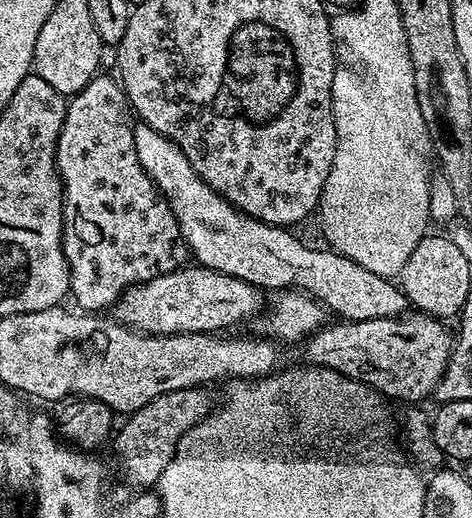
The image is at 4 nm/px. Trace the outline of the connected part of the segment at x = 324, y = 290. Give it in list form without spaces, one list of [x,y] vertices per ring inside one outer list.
[[[143,123],[133,128],[132,134],[134,147],[138,151],[138,163],[142,163],[146,175],[155,183],[161,198],[172,208],[172,214],[180,228],[180,240],[185,246],[188,244],[189,251],[196,256],[193,257],[195,264],[204,265],[207,269],[213,269],[222,275],[242,279],[260,291],[266,291],[266,289],[303,291],[321,302],[329,314],[337,313],[337,318],[346,321],[386,319],[409,312],[408,297],[395,280],[374,275],[374,271],[366,271],[366,267],[354,263],[349,257],[343,257],[341,253],[329,251],[327,248],[310,249],[292,234],[291,228],[267,225],[246,216],[245,213],[237,211],[222,195],[215,193],[201,179],[198,171],[190,167],[190,161],[186,159],[186,155],[182,155],[182,151],[173,141],[166,139],[158,131]]]

